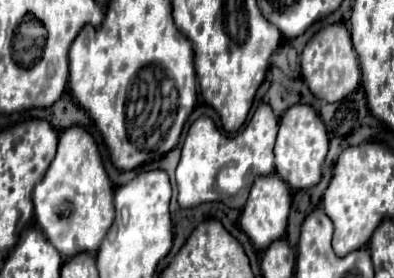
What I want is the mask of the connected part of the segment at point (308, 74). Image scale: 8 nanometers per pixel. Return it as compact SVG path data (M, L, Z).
M329 25L313 35L301 53L301 75L311 93L325 103L337 103L357 89L361 81L359 59L345 25Z

